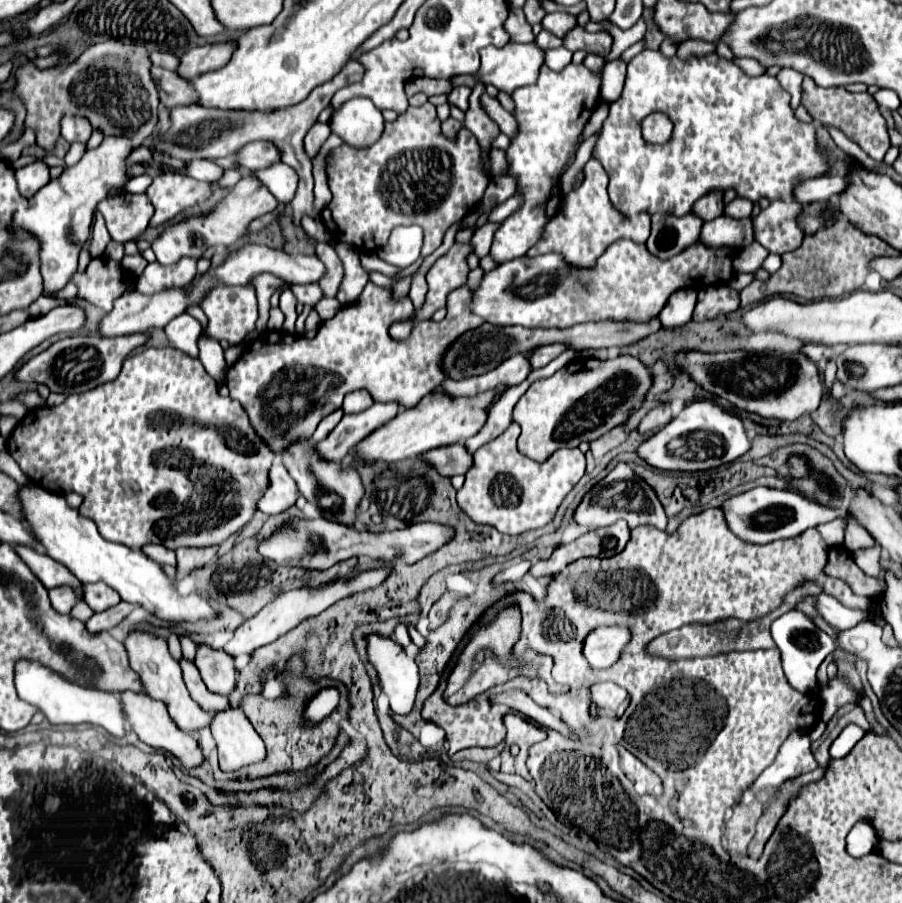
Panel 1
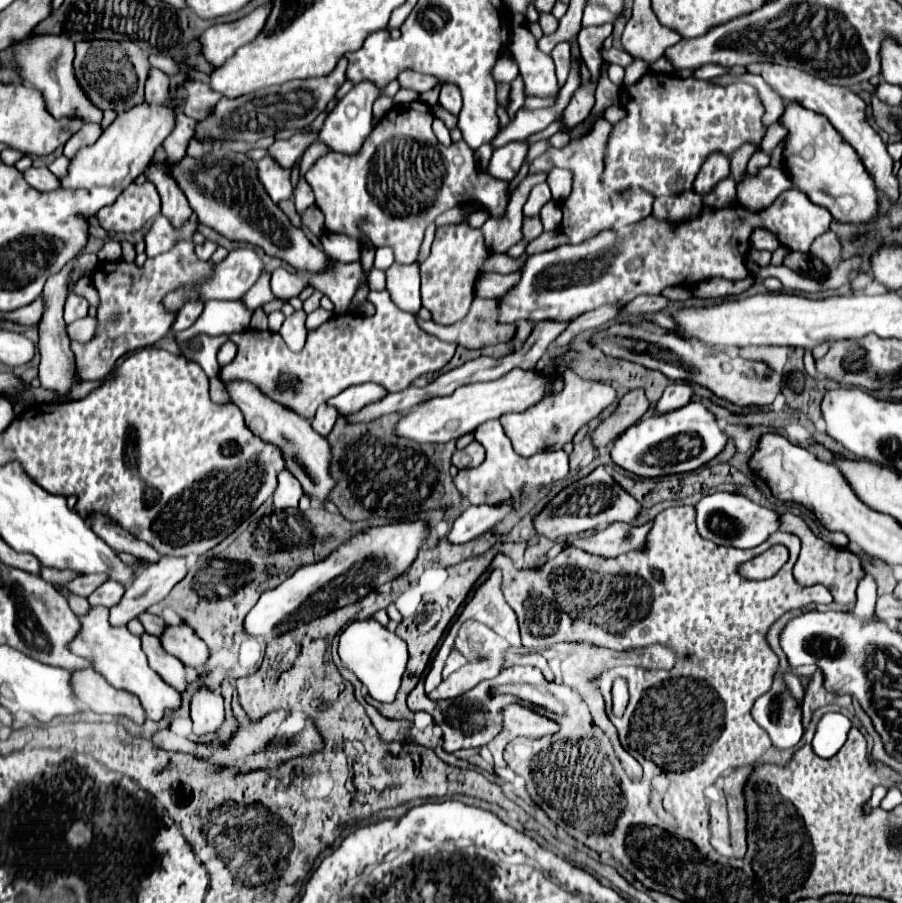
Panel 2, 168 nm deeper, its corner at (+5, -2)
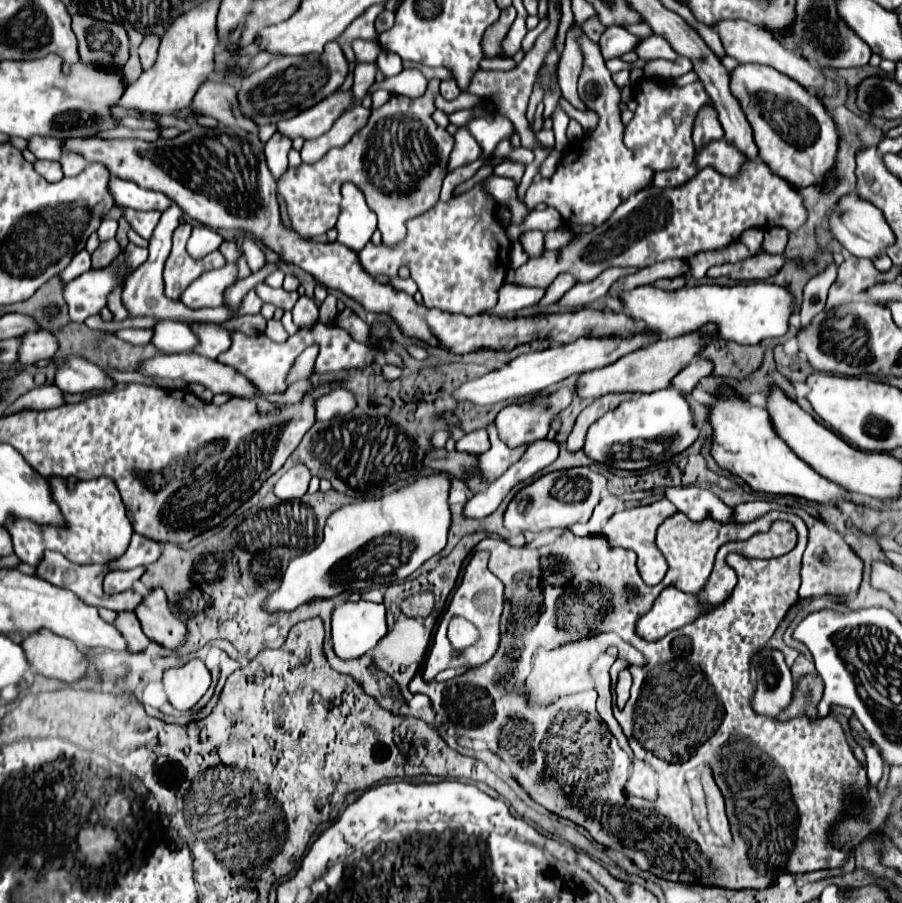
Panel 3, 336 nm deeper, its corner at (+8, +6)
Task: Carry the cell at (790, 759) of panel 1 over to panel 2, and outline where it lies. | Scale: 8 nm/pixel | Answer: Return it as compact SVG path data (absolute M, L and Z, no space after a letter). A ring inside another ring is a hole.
M780 673L774 677L770 693L762 695L752 709L752 717L766 729L772 739L772 745L780 751L796 747L804 735L802 711L796 699L788 693Z

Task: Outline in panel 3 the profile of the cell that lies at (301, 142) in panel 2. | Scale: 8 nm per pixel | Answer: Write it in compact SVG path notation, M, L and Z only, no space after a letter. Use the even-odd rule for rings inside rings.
M337 89L327 99L319 101L319 105L313 105L311 109L299 113L293 119L277 123L277 129L279 133L285 133L291 139L295 137L317 139L331 129L331 125L347 111L351 103L353 103L353 91Z

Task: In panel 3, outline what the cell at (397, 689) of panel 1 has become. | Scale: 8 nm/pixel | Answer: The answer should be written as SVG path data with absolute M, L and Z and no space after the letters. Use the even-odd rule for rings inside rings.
M345 601L333 609L333 649L343 659L357 659L387 633L385 607L369 601Z

